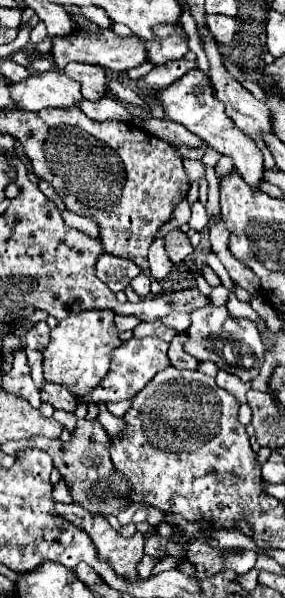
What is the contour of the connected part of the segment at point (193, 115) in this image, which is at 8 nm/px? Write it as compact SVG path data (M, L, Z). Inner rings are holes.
M196 70L196 74L184 74L184 78L172 82L170 86L166 86L162 90L154 90L154 96L164 106L164 112L166 112L168 120L184 124L190 132L194 132L208 146L212 146L220 154L232 158L234 168L240 172L240 176L244 178L244 182L248 186L258 188L264 182L262 150L256 146L254 140L250 140L242 130L238 130L234 126L234 122L226 116L224 104L216 98L212 82L204 72Z

